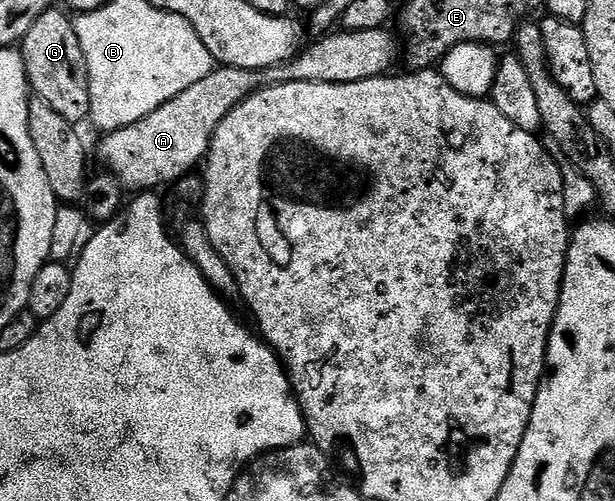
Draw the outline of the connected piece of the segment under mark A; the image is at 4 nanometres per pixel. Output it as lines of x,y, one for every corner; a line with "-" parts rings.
385,27
383,29
375,29
374,31
350,31
349,29
344,29
343,31
333,31
327,35
321,36
316,39
316,42
312,46
305,48
303,51
296,54
289,61
283,61
277,65
271,65
265,69
234,69
231,67
216,67
210,75
206,75
206,79
202,79
198,83
194,83
194,87
186,87
186,91
182,91
182,95
174,95
174,99
167,101
162,107
158,107
158,111
154,111
150,115
146,115
142,119
138,119
138,123
133,125
124,125
120,129
112,129
111,131
105,132
104,137
100,141
100,157
105,161
107,172
111,173
112,176
119,179
120,182
124,184
125,190
132,191
156,191
159,190
159,185
168,185
173,181
173,183
179,182
181,179
189,176
193,172
192,169
201,164
208,156
208,148
212,146
212,136
214,131
218,127
218,123
222,123
222,119
226,119
226,115
230,115
230,111
234,106
239,105
245,97
249,97
251,93
255,93
258,89
263,89
266,85
281,85
282,83
358,83
359,81
365,81
366,79
374,79
375,77
383,77
385,75
391,74
392,69
402,57
402,45
398,40
397,34
395,32
391,33
391,28

